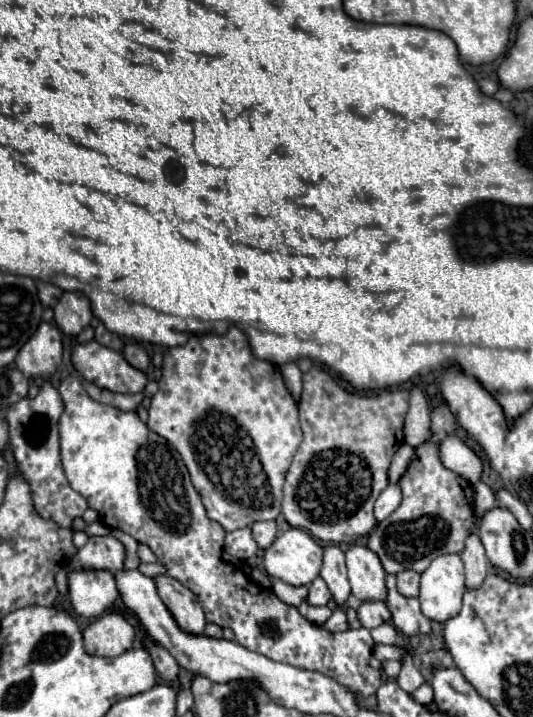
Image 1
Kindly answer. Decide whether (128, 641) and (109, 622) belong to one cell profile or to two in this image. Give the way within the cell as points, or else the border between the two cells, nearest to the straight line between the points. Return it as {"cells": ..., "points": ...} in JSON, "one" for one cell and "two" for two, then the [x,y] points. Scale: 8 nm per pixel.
{"cells":"one","points":[[124,636]]}

